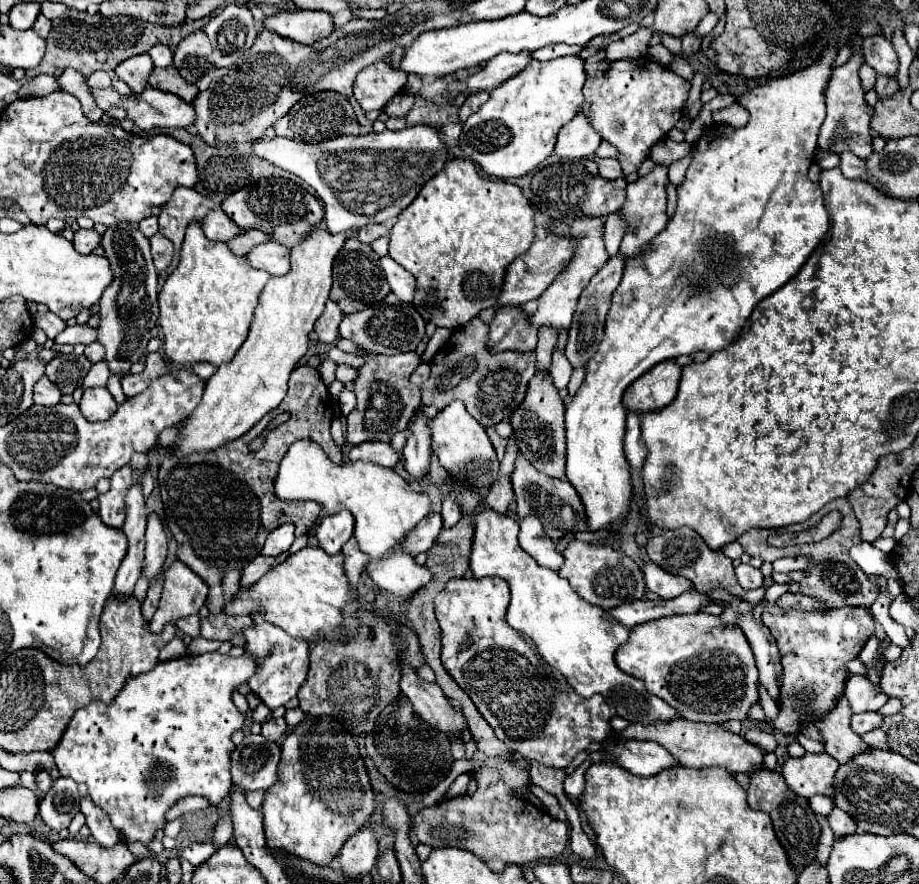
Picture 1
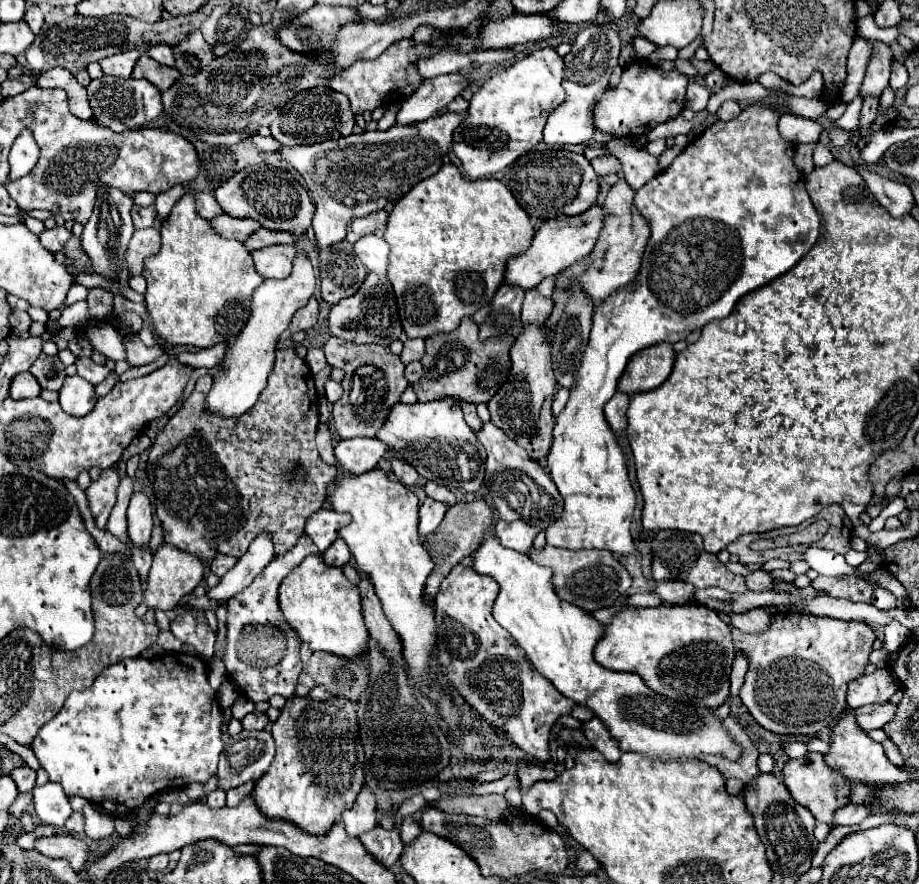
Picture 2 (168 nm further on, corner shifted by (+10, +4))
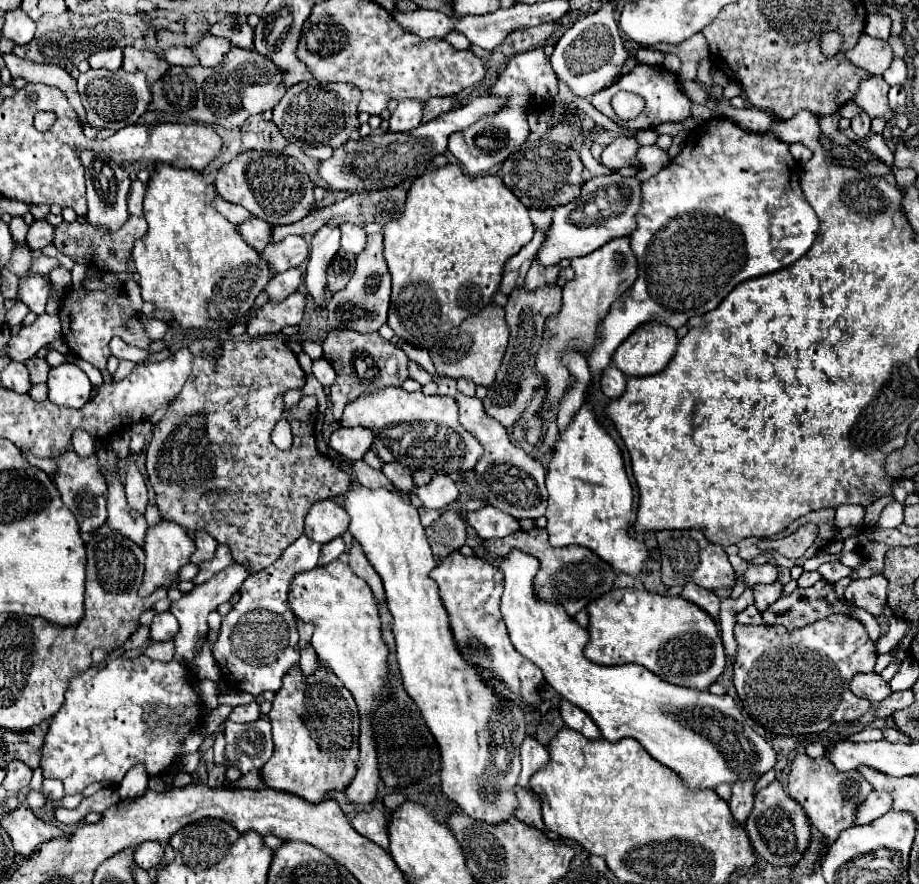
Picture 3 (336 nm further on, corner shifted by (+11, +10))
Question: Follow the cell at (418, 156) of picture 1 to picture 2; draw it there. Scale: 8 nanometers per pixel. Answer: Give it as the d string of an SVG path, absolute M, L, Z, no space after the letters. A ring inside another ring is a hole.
M444 113L420 123L418 127L390 127L388 131L364 131L360 135L348 135L346 139L326 141L318 145L302 145L302 147L282 147L282 157L306 179L308 189L312 191L312 199L316 205L316 213L312 219L316 249L328 249L342 239L346 239L346 223L356 217L368 215L370 211L390 209L402 195L406 195L416 183L434 175L442 167L442 157L446 155L454 129L466 119L464 113Z

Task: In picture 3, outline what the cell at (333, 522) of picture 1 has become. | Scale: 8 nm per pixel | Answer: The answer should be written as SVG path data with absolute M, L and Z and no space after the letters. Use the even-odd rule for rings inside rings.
M331 499L315 503L305 517L305 535L317 543L329 543L343 535L349 525L347 511Z

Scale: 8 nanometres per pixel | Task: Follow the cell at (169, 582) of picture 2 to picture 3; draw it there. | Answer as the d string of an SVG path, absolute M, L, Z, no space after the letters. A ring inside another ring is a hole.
M161 521L147 531L143 549L145 549L147 561L145 561L145 577L139 589L139 597L149 597L153 591L161 587L171 587L171 583L179 583L179 569L189 563L189 557L195 551L195 541L177 523Z

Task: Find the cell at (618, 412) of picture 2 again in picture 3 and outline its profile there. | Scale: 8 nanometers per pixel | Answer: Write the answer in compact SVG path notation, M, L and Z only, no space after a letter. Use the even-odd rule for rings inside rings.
M609 365L607 371L601 375L601 391L609 397L609 399L619 399L625 393L627 387L627 377L617 371L615 365Z

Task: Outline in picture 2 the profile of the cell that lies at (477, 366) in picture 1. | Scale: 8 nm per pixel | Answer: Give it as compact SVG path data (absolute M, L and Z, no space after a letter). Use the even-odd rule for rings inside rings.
M466 317L462 319L460 327L454 329L452 333L446 335L434 335L430 339L426 339L426 355L422 357L422 365L424 365L424 375L418 383L414 383L414 391L418 395L418 401L426 403L426 401L436 401L436 399L444 399L444 397L456 397L456 399L470 399L472 403L488 403L498 387L508 379L510 375L510 347L512 347L512 339L486 339L482 341L478 337L478 325Z

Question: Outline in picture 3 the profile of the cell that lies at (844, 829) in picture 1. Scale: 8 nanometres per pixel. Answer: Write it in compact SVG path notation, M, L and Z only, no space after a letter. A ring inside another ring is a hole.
M873 791L869 793L869 797L863 801L861 809L857 809L857 817L855 817L855 825L865 825L875 821L877 817L885 815L891 809L891 797L887 793L879 793Z

